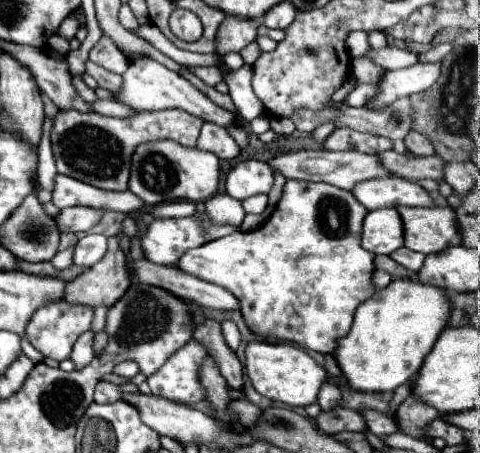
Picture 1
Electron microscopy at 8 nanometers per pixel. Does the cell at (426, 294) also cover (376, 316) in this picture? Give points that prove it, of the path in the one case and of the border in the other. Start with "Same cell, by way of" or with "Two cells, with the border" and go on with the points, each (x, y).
Same cell, by way of (401, 309)

